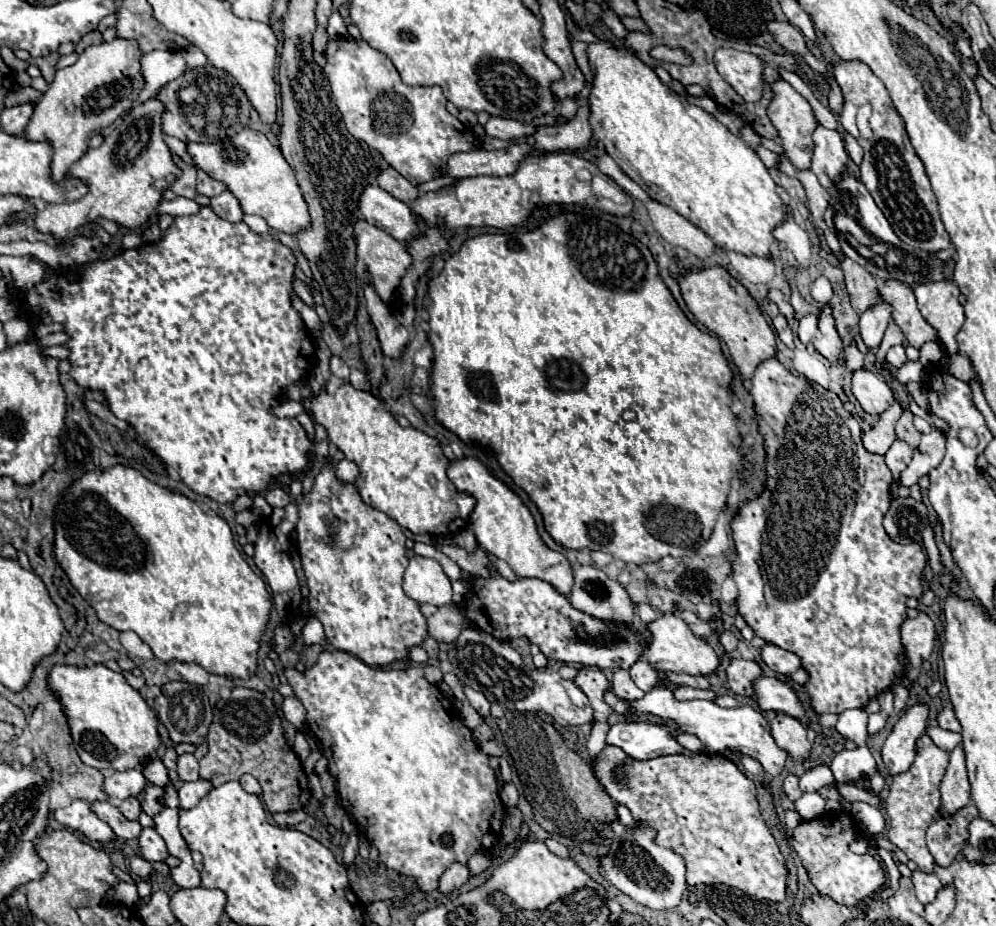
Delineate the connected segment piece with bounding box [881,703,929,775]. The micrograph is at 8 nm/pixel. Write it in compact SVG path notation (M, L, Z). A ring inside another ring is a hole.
M915 703L905 709L891 735L887 737L881 757L889 767L891 775L899 775L909 769L915 759L915 741L925 733L929 717L927 703Z

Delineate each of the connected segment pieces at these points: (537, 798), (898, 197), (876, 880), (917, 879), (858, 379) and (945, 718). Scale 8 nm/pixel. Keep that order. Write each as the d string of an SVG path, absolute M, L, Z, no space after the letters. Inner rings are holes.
M505 711L505 715L501 719L497 719L497 725L499 725L503 739L505 739L505 745L513 757L515 769L517 769L519 779L523 783L525 797L533 807L533 817L547 833L557 835L557 837L559 835L569 837L569 839L575 839L579 843L589 843L595 837L595 829L599 829L601 825L611 825L613 821L617 821L615 803L605 793L605 789L599 785L597 777L593 775L591 765L587 761L583 761L575 751L571 751L563 743L563 737L557 733L557 729L551 723L545 723L537 713Z
M837 61L833 63L833 75L843 89L845 107L841 113L841 125L849 135L857 139L857 143L865 149L863 161L859 165L859 179L875 199L877 207L883 211L887 221L891 223L895 235L917 249L923 251L941 251L951 247L949 233L945 231L937 207L937 199L931 191L929 177L925 175L925 167L905 131L905 123L897 113L887 87L873 75L873 71L861 61ZM863 105L871 107L869 115L869 129L871 137L863 139L857 127L857 113Z
M849 811L823 813L817 819L803 821L797 825L793 835L795 835L793 839L795 853L799 855L803 867L807 869L811 883L821 895L831 897L835 903L855 907L885 887L883 865L869 853L855 855L849 851L849 843L859 839L855 819Z
M923 871L913 873L913 885L915 885L917 897L923 905L931 903L937 897L937 891L941 891L941 881L935 875L927 875Z
M863 367L853 373L851 385L853 385L855 399L861 403L861 407L867 413L877 413L879 415L885 409L889 409L895 401L889 385L881 377L877 377L875 373L871 373Z
M951 707L943 709L943 711L939 713L937 721L939 721L939 727L941 727L941 729L955 731L955 733L959 733L959 731L961 731L961 725L959 725L959 721L957 721L957 717L955 717L955 711L953 711Z

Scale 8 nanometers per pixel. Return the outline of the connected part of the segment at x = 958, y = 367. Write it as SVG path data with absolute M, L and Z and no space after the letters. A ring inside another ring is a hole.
M955 353L955 355L947 357L947 365L949 365L947 371L949 371L953 377L957 377L957 379L961 379L961 381L965 381L965 383L971 383L971 381L975 379L975 371L973 371L971 361L969 361L967 355Z

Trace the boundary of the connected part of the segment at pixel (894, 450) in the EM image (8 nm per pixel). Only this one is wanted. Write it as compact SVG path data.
M895 439L891 449L885 453L885 461L887 461L887 467L891 469L893 477L899 477L899 473L911 463L911 457L913 457L911 445L903 439Z

